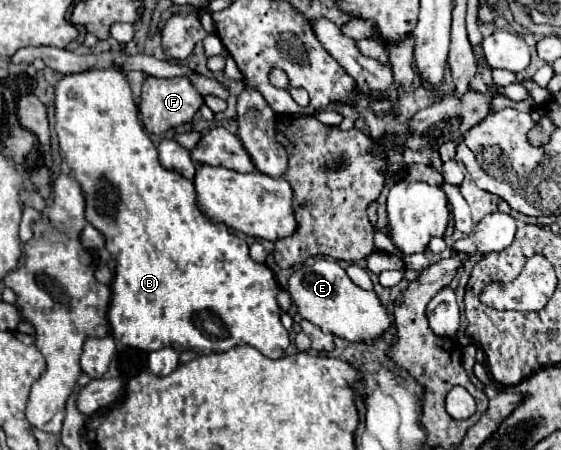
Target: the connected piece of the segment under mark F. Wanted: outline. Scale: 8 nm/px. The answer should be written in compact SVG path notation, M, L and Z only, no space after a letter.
M147 77L141 91L139 111L143 127L153 135L163 135L165 131L183 125L193 119L195 111L201 107L203 97L195 91L191 81L187 77L173 77L173 79L159 79L159 77Z

